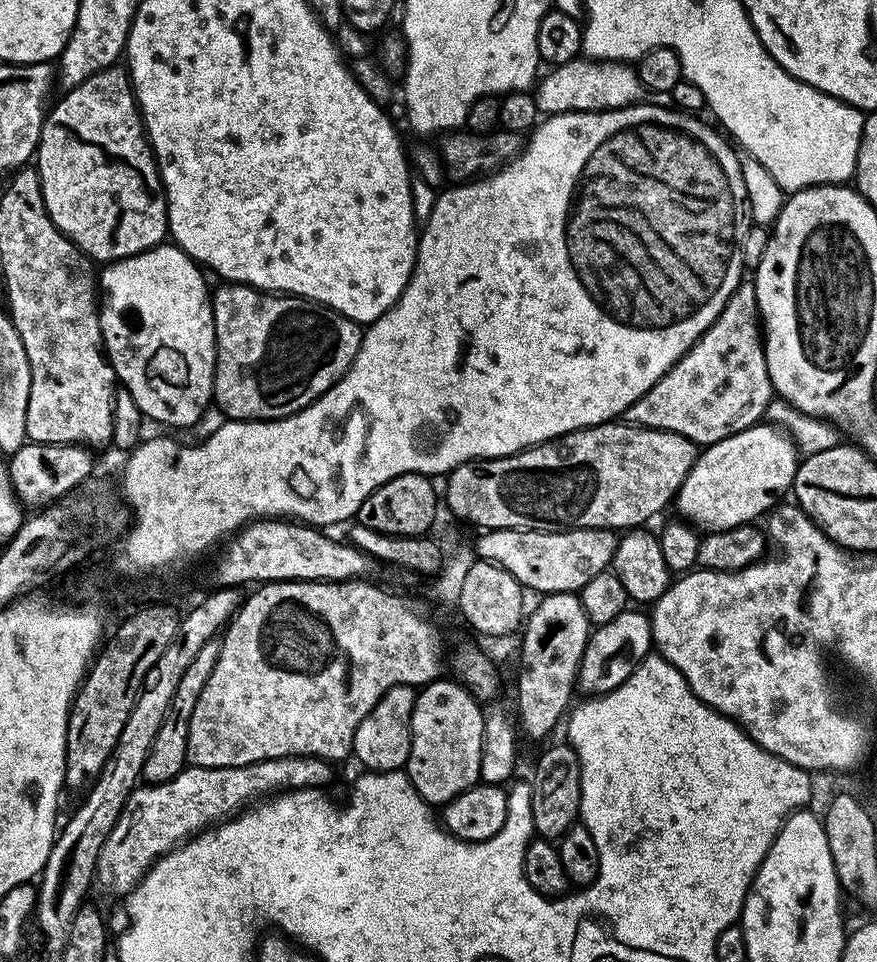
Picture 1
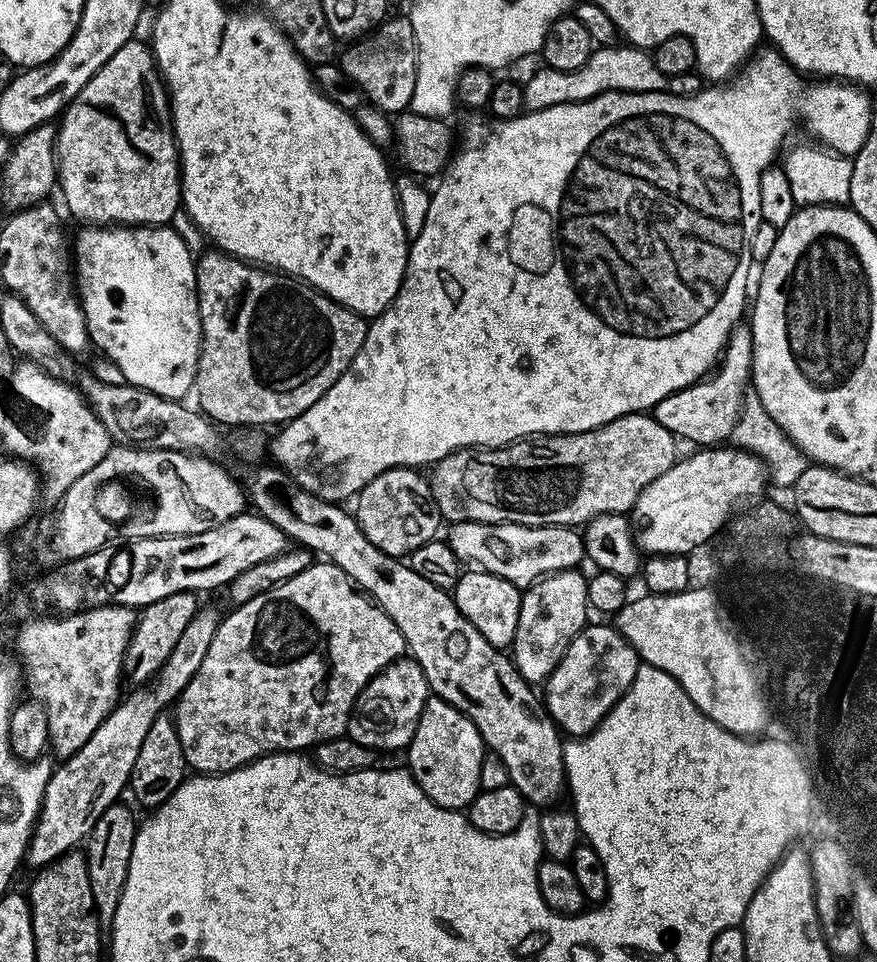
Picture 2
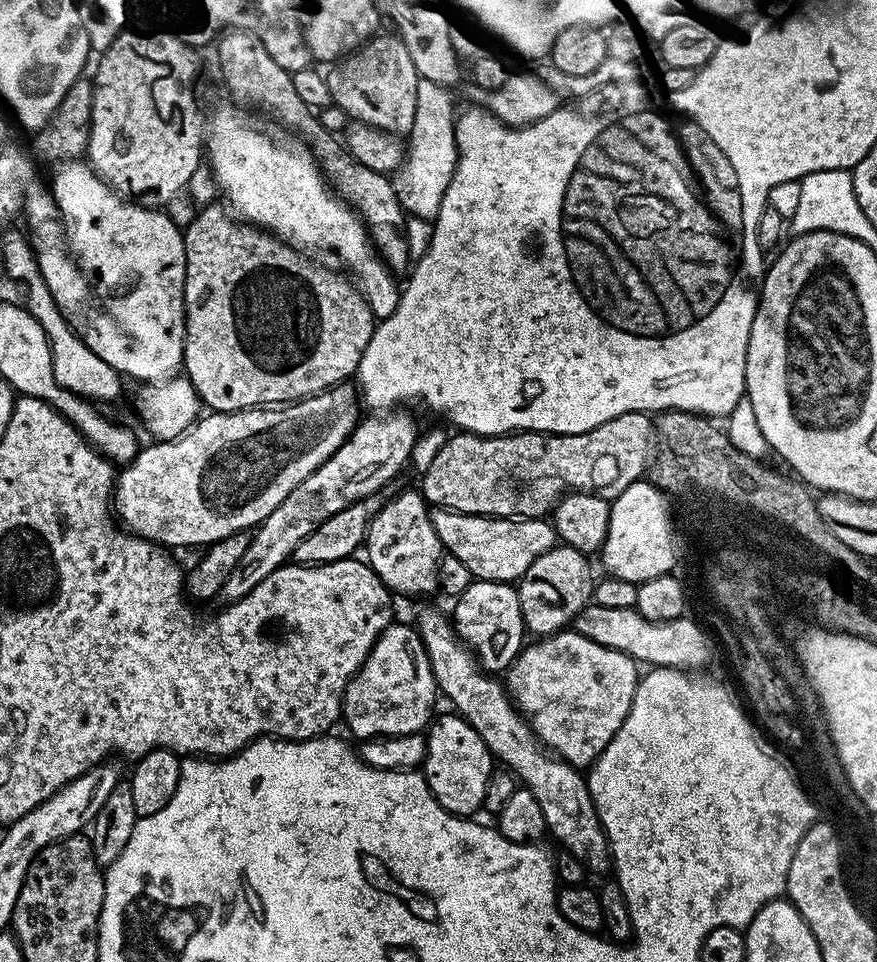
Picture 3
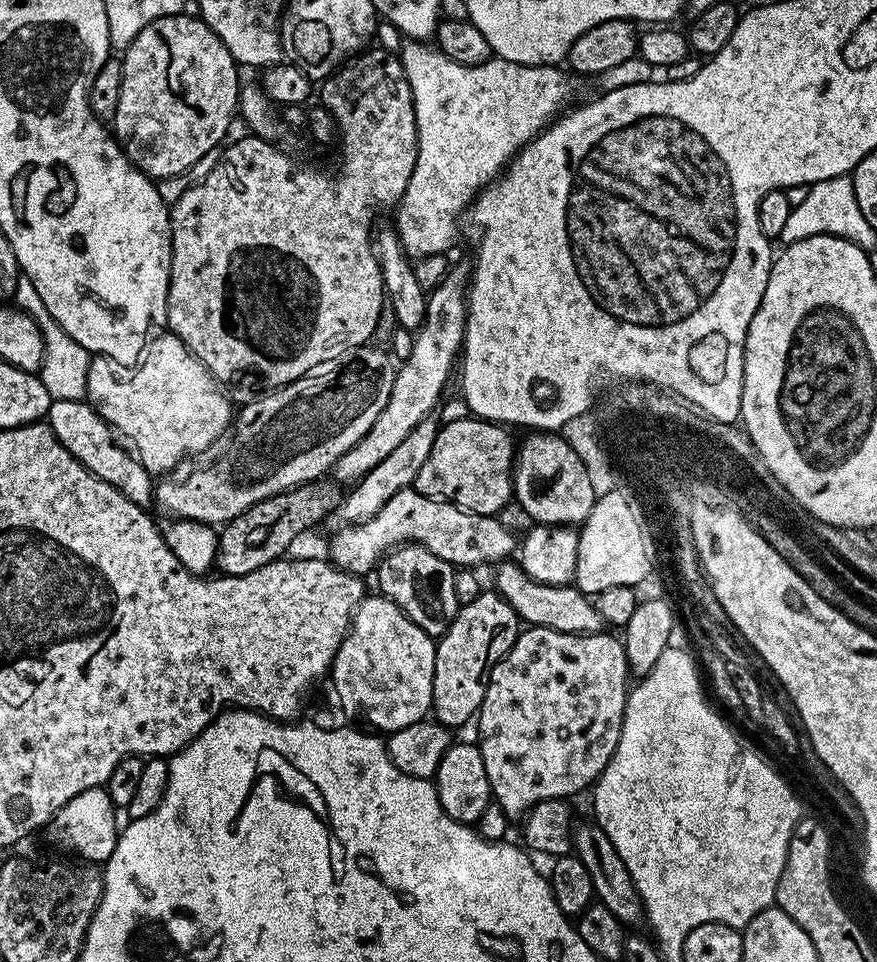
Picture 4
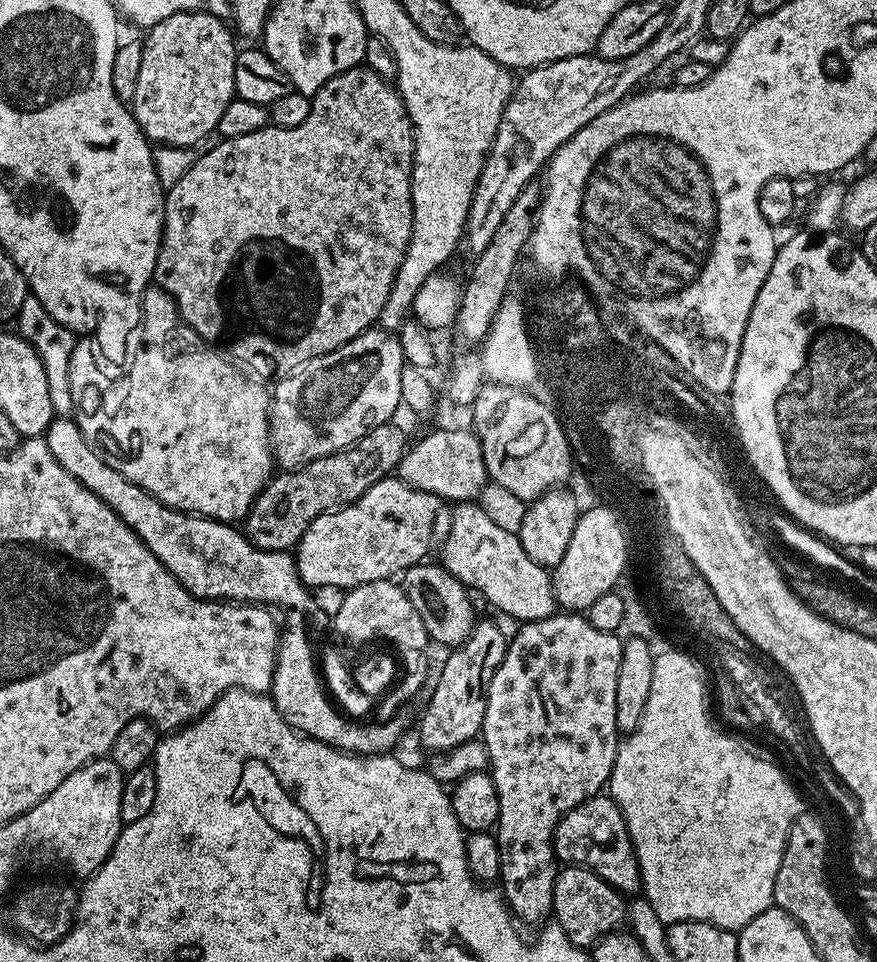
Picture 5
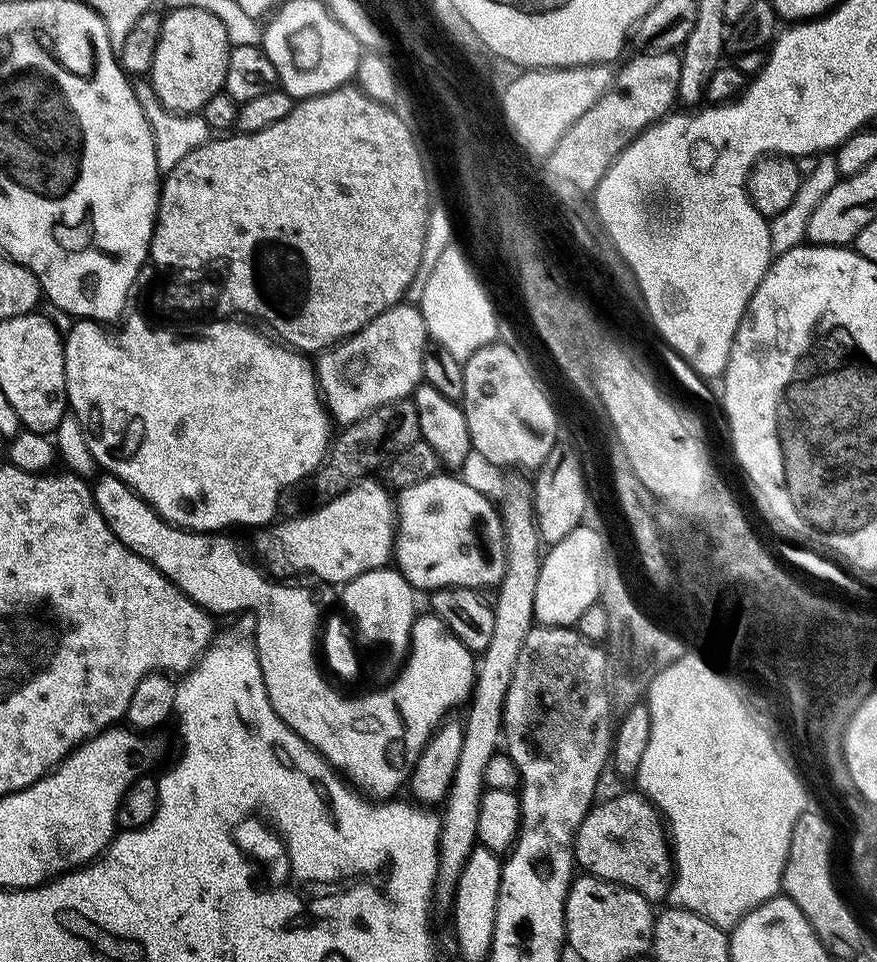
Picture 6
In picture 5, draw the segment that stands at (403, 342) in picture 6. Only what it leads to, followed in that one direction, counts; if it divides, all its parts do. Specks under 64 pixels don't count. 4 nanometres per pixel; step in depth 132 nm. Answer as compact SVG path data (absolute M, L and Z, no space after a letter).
M373 326L338 350L297 368L291 376L277 379L268 410L275 463L284 470L301 468L314 458L343 452L374 426L389 423L402 404L399 391L404 366L399 335Z

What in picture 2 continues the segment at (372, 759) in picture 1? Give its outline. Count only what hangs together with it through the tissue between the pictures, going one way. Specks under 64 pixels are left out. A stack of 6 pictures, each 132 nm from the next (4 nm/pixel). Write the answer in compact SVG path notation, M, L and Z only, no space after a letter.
M401 658L387 664L372 681L360 691L356 705L352 707L352 716L348 720L346 735L362 746L373 750L380 748L407 749L414 738L418 718L426 706L430 689L422 666L411 658Z

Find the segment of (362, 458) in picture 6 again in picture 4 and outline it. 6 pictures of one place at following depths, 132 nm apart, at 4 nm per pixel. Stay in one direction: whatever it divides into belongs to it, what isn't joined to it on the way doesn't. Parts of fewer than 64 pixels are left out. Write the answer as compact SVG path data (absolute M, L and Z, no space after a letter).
M313 482L302 484L299 488L291 488L285 492L274 494L238 514L233 520L229 520L218 532L218 543L216 545L215 567L226 576L245 576L262 566L266 566L272 560L279 560L285 555L284 552L307 528L312 528L316 523L323 521L328 513L340 503L342 492L335 488L337 485L324 484L325 482Z

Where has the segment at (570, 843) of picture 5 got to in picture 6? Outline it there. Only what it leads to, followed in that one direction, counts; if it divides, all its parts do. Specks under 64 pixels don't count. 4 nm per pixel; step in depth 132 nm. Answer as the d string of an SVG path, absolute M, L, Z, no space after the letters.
M631 791L593 803L576 831L574 860L589 876L626 886L653 902L667 901L674 875L670 837L652 801L639 791Z

